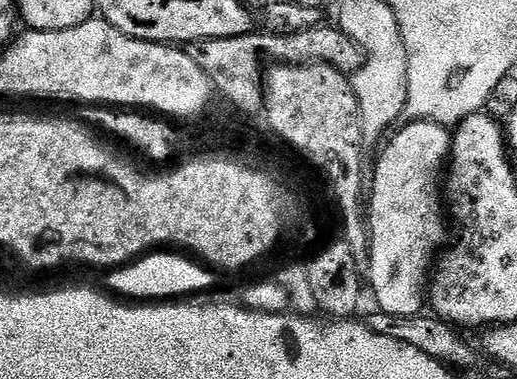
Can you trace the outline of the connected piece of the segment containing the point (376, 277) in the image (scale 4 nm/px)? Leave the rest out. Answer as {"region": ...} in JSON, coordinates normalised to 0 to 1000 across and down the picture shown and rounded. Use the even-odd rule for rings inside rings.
{"region":[[[795,319],[785,330],[739,380],[741,401],[725,430],[725,475],[714,483],[714,757],[727,776],[733,818],[768,836],[807,831],[820,818],[830,728],[859,649],[861,536],[853,522],[853,464],[868,420],[874,359],[851,325]]]}

